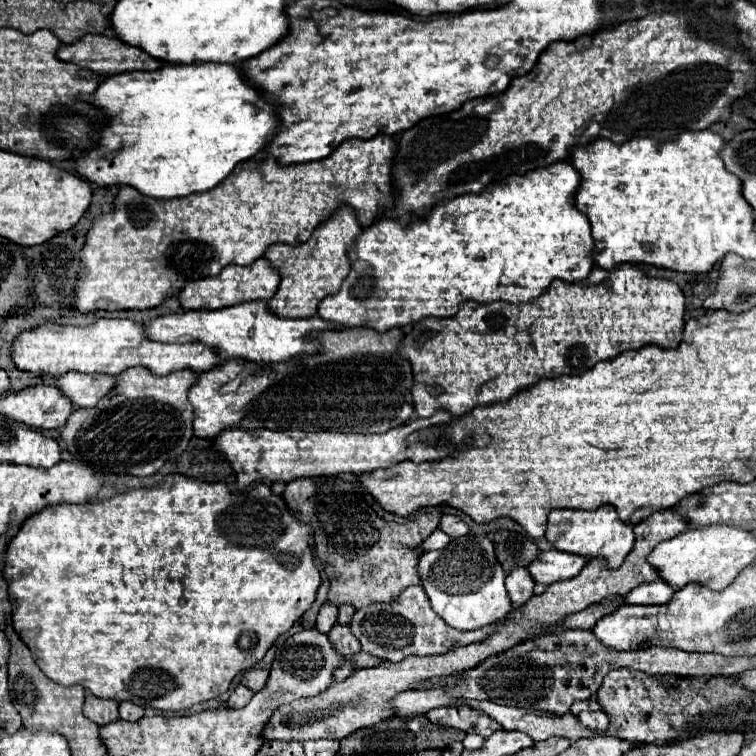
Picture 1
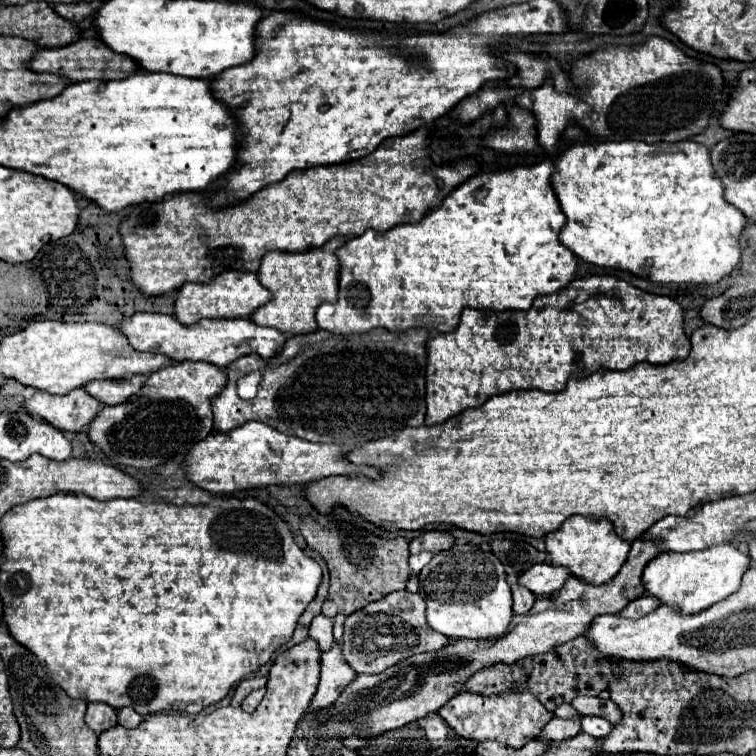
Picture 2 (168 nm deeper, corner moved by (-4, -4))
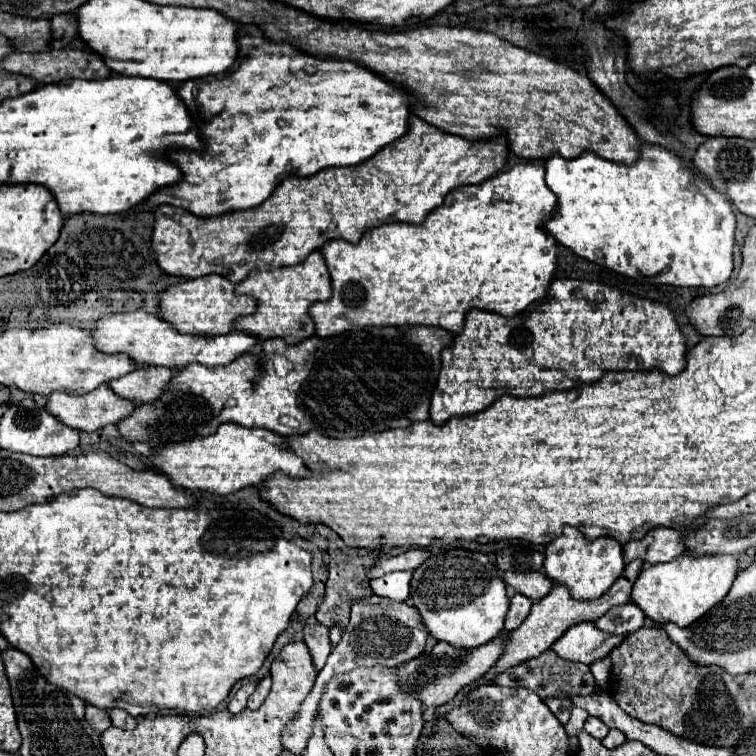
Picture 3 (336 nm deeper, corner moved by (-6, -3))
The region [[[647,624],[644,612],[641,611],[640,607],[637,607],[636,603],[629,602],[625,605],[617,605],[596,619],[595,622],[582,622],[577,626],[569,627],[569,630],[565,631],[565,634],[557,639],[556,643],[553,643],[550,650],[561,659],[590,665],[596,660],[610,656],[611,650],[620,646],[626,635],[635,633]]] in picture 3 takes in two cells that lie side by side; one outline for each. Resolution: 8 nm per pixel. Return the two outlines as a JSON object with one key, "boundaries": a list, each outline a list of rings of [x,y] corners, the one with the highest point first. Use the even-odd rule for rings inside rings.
{"boundaries":[[[[629,602],[609,609],[605,615],[596,619],[594,625],[601,631],[612,635],[626,636],[648,624],[645,614],[636,603]]],[[[582,622],[569,627],[550,650],[561,659],[590,665],[610,656],[611,650],[620,646],[624,639],[625,636],[601,631],[594,622]]]]}

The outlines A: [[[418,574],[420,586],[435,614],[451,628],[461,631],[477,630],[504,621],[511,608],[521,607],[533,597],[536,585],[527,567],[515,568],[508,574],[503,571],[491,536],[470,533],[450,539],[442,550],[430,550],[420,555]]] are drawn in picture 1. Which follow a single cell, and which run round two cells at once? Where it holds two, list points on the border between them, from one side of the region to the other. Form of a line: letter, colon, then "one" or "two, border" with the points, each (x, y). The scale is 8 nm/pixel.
A: two, border (507, 574), (504, 580), (504, 587), (511, 607)

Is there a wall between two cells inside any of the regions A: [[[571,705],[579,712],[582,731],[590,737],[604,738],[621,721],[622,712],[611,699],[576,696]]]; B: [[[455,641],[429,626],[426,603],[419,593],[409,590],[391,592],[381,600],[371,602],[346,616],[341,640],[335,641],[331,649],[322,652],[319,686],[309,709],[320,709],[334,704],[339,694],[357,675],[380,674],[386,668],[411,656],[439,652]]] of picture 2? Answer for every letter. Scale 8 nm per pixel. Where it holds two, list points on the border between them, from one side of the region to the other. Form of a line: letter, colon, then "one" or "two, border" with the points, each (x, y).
A: two, border (580, 717), (585, 714), (601, 715), (612, 725)
B: two, border (340, 641), (339, 646), (343, 658), (357, 674)

